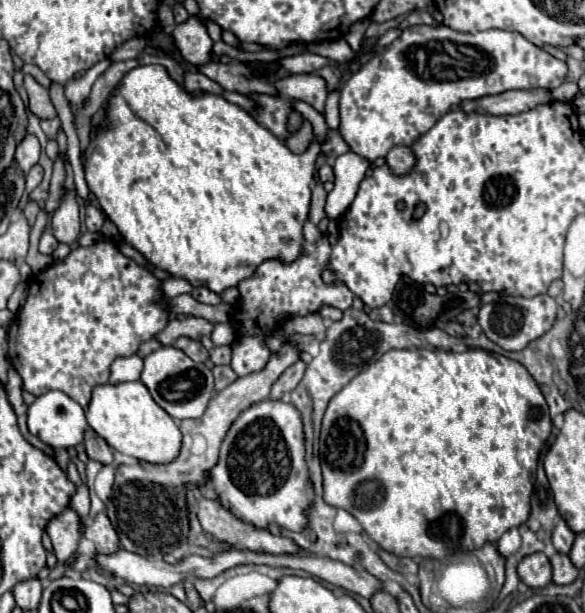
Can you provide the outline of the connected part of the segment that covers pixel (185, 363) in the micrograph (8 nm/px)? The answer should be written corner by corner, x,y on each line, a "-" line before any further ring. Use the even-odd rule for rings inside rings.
160,346
152,354
148,354
144,358
144,372
142,372
140,380
152,394
154,402
176,420
200,418
204,414
204,410
212,398
212,390
214,390
212,372
204,364
194,362
192,358
188,358
182,350
178,350
174,346

